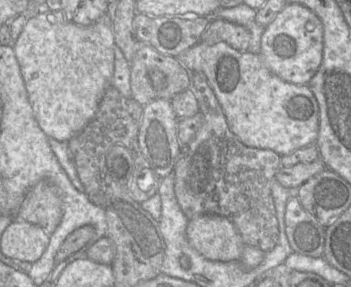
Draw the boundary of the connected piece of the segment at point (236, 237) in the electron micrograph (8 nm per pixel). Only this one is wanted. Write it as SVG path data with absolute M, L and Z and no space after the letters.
M206 214L189 220L186 236L197 252L212 261L240 261L246 246L234 224L219 215Z

